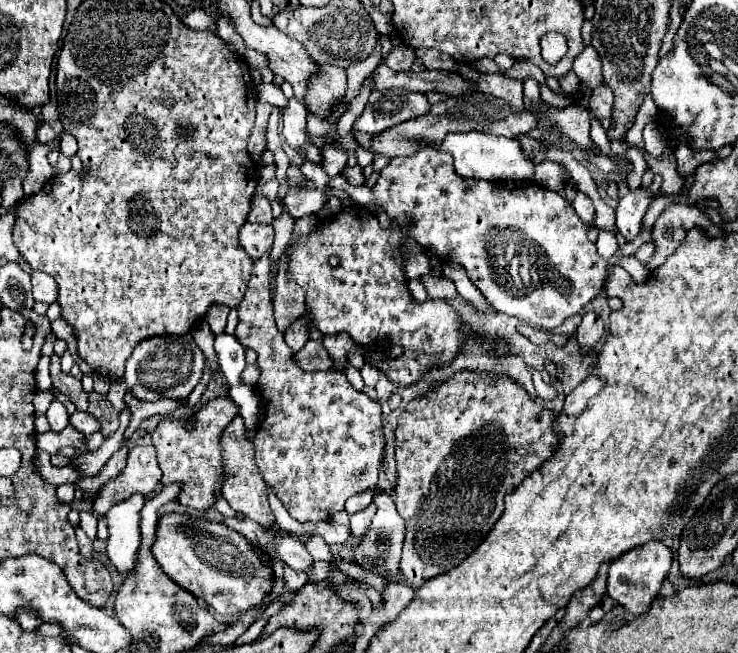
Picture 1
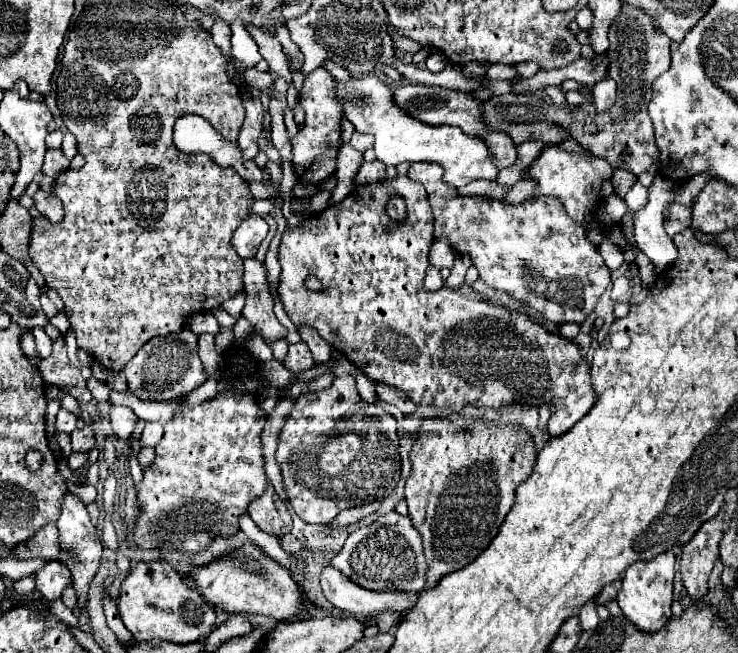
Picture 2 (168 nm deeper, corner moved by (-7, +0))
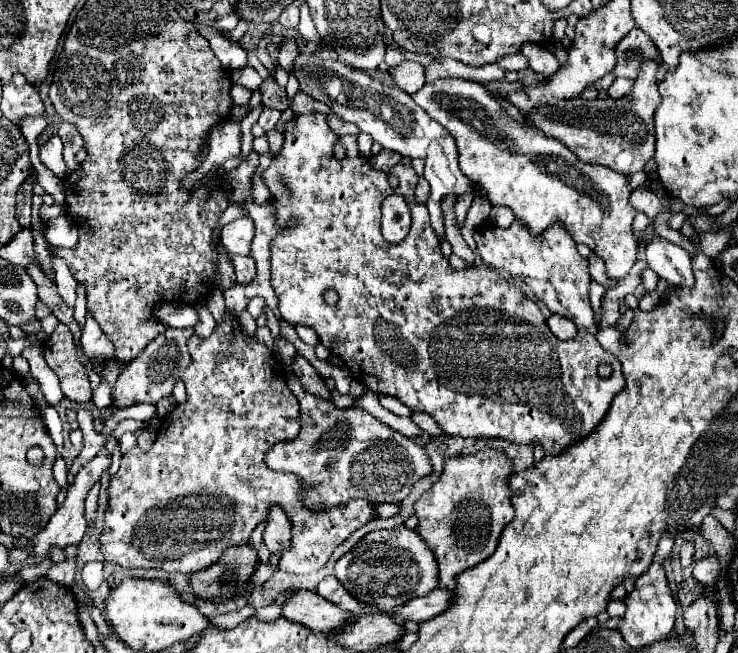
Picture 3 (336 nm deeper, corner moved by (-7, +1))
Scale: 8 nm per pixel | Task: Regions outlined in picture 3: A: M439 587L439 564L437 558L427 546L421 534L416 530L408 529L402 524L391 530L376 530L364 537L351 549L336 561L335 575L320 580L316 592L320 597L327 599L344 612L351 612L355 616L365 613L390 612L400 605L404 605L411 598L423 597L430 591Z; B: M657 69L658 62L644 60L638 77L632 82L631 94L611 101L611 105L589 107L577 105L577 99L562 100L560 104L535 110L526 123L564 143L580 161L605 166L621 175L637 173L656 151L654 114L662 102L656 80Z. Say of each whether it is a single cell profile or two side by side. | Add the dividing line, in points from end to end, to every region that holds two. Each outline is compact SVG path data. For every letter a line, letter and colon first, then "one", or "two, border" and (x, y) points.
A: two, border (335, 575), (335, 578), (354, 598), (372, 605), (377, 610)
B: one

